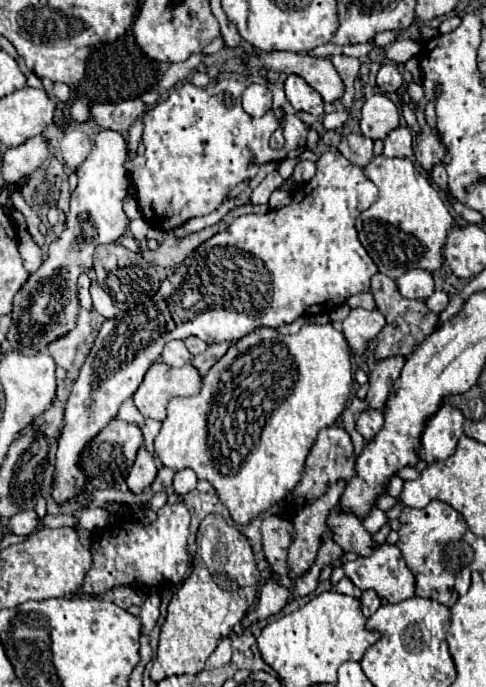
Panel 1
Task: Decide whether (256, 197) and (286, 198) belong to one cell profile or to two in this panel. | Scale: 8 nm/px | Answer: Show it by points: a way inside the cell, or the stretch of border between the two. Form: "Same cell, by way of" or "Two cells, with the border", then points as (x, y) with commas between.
Two cells, with the border (268, 203), (271, 194), (275, 190), (284, 187)

